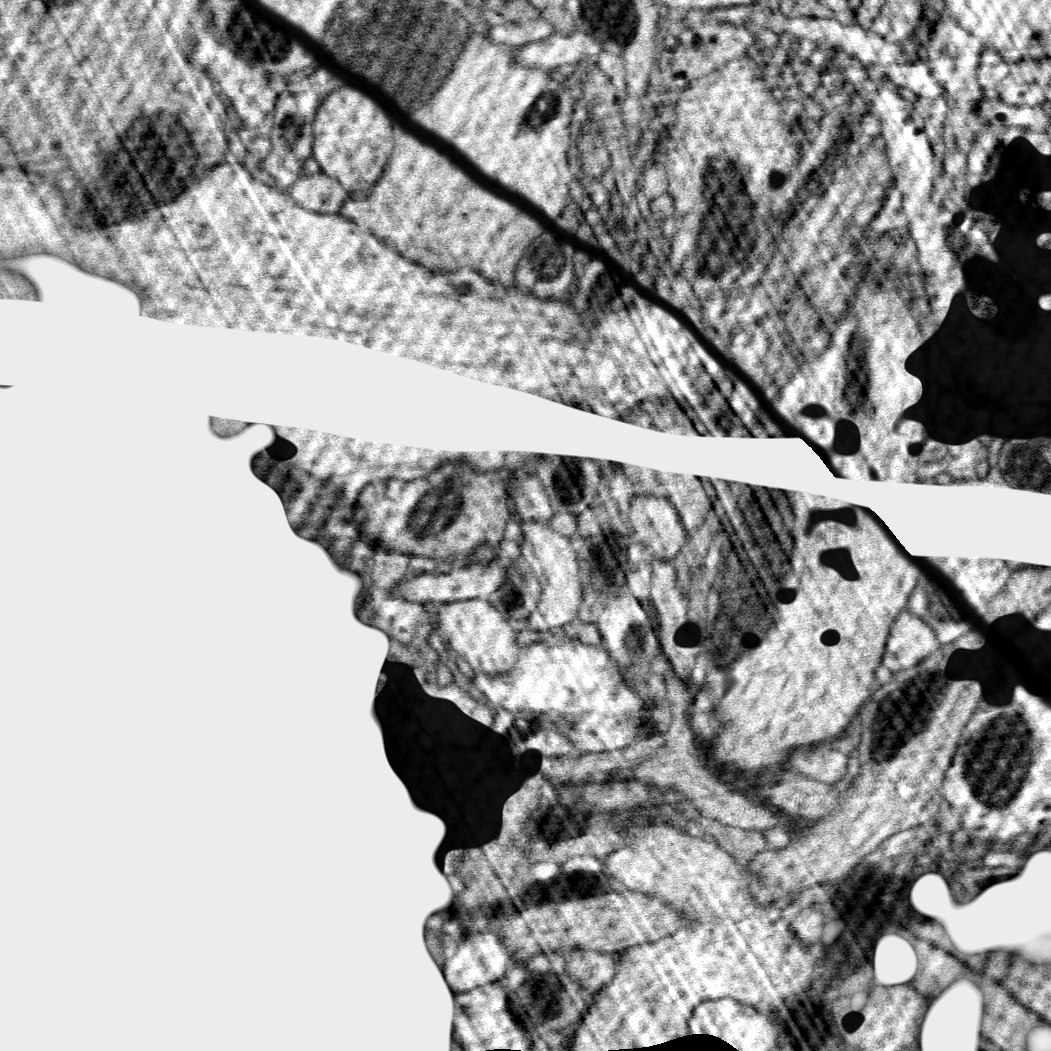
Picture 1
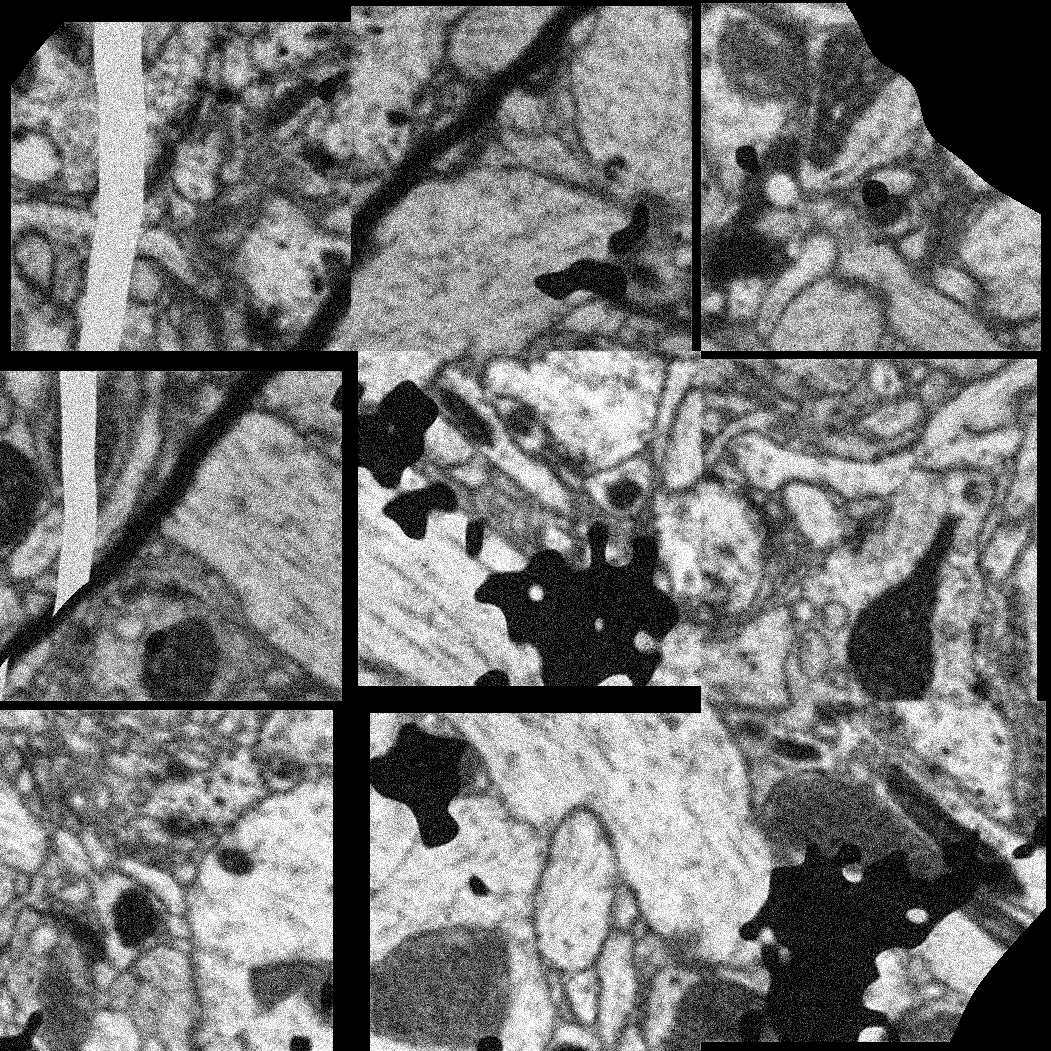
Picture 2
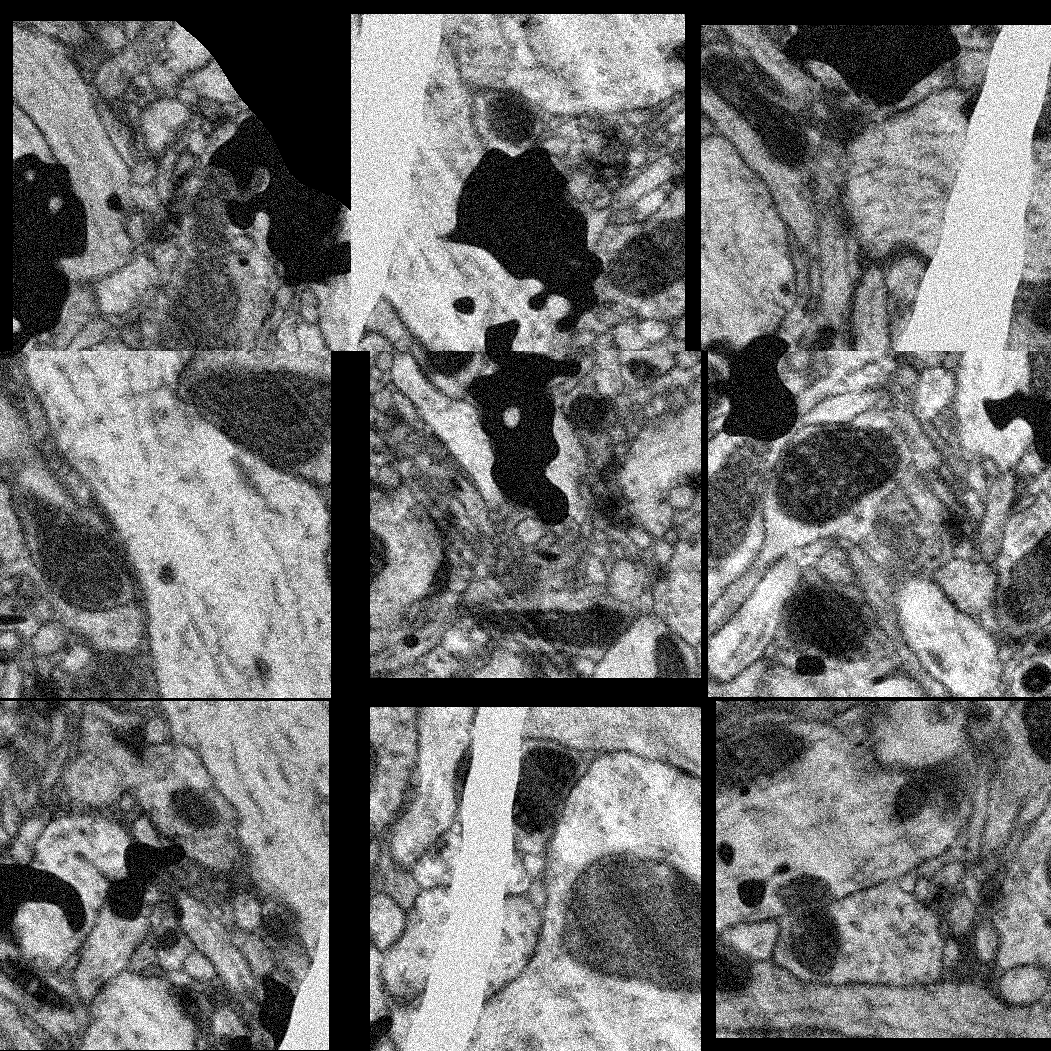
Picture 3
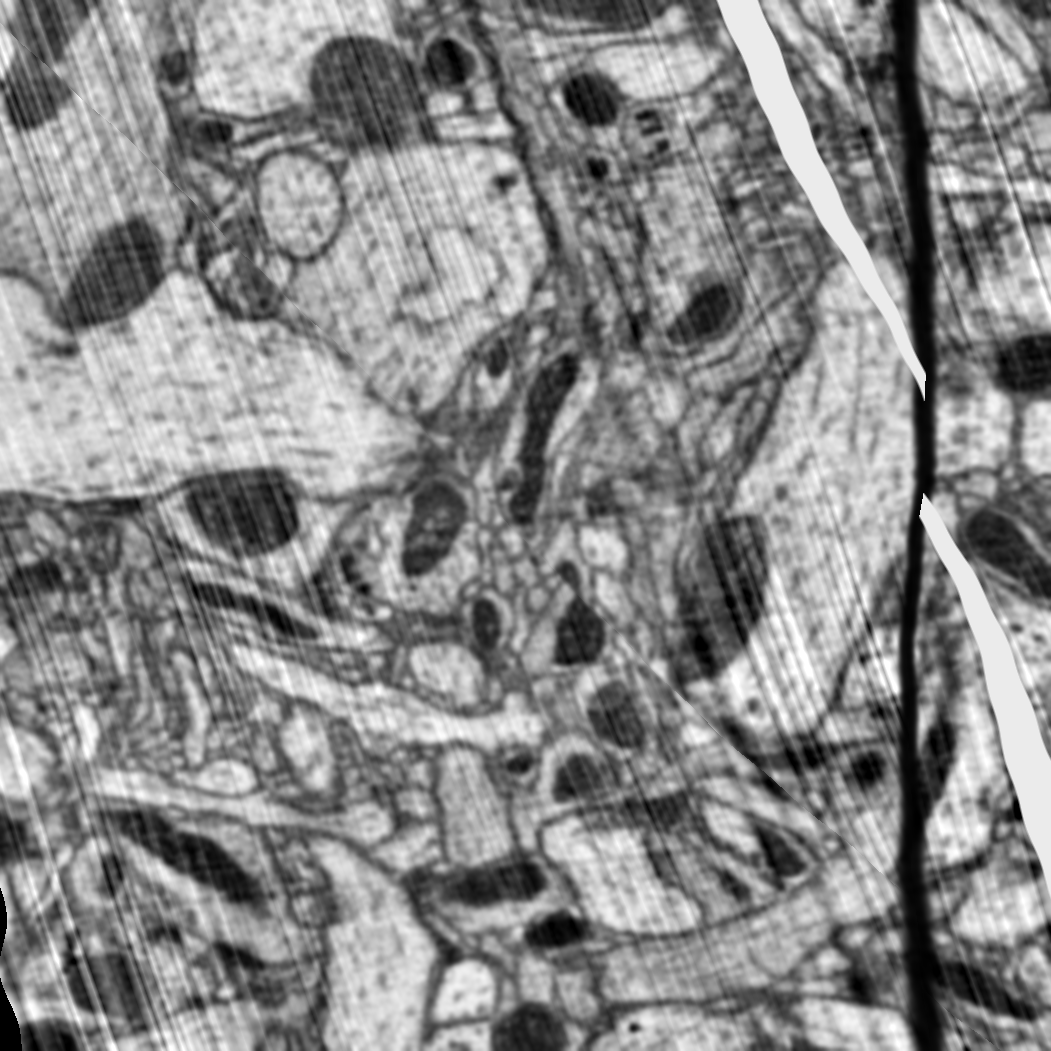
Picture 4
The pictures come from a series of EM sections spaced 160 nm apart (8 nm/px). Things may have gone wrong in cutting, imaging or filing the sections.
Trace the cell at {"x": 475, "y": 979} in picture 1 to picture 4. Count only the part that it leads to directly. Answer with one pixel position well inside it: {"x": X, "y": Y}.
{"x": 465, "y": 992}

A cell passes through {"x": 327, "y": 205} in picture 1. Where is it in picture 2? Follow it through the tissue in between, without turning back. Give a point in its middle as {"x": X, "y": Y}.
{"x": 625, "y": 909}

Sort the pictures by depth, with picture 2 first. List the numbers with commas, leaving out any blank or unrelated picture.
2, 3, 1, 4

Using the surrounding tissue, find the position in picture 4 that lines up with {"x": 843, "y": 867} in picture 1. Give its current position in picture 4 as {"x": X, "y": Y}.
{"x": 834, "y": 941}

